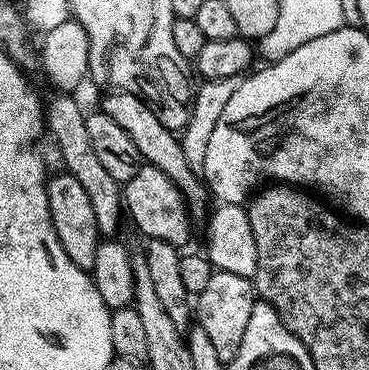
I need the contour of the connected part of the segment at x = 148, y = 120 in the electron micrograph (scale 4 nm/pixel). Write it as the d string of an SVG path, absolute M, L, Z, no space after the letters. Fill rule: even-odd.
M112 89L107 94L108 96L101 101L99 110L106 117L110 117L110 121L116 122L121 129L126 129L126 133L130 133L130 141L134 141L134 149L138 149L144 163L162 169L162 173L166 173L166 177L170 177L170 181L178 185L178 189L188 201L193 220L203 220L206 215L204 206L210 203L210 192L203 178L198 174L197 168L192 167L190 161L186 161L186 153L182 153L177 132L166 129L166 125L158 121L156 108L134 93Z

